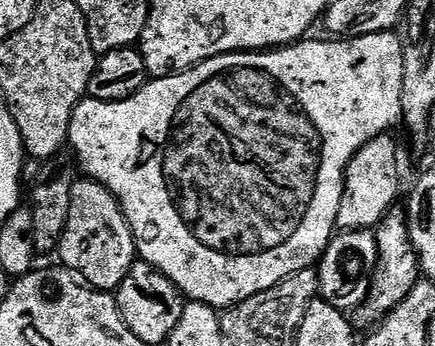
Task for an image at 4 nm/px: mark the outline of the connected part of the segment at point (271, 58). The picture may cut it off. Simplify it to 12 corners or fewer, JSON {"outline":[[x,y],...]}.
{"outline":[[385,31],[220,53],[68,145],[224,311],[313,268],[401,124]]}

